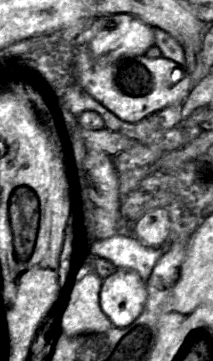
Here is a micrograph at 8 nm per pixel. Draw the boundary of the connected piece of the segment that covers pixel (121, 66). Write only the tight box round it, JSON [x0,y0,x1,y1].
[74,45,192,123]

